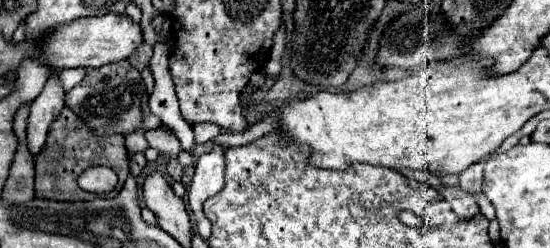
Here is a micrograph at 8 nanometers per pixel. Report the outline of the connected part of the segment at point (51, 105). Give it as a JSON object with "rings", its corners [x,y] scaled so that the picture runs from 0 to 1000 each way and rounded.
{"rings":[[[100,298],[85,323],[78,371],[64,395],[64,411],[56,419],[56,444],[53,444],[49,605],[56,621],[71,621],[82,597],[89,508],[115,444],[115,395],[118,395],[118,371],[111,355],[107,306]]]}

